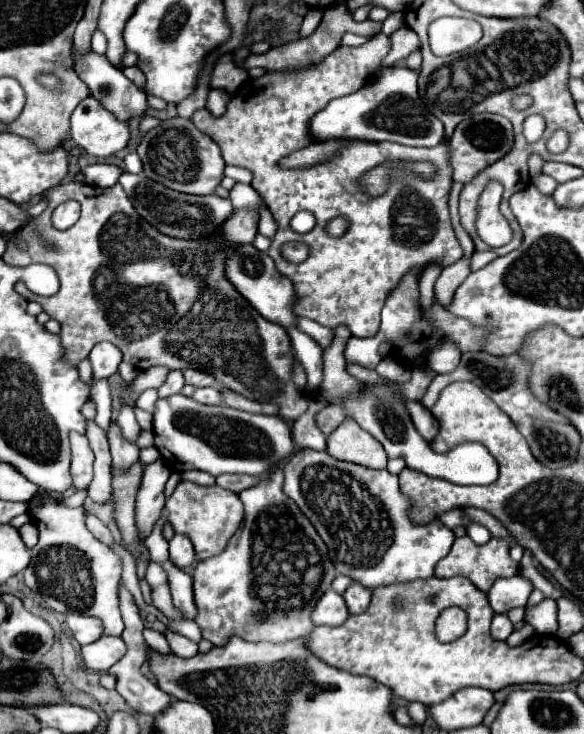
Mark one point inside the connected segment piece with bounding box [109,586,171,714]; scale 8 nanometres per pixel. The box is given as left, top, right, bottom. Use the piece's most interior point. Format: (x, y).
(142, 695)

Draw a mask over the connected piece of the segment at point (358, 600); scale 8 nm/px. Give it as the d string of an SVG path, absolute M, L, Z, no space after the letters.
M353 582L345 594L343 594L345 602L347 602L347 608L351 614L363 614L367 608L369 608L369 602L371 602L371 590Z

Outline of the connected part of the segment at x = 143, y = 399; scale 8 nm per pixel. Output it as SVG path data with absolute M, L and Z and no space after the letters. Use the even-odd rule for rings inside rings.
M149 388L149 390L145 390L145 392L139 394L139 398L137 398L137 406L143 408L143 410L147 410L147 412L153 412L153 404L155 404L155 400L157 400L157 390L155 390L155 388Z

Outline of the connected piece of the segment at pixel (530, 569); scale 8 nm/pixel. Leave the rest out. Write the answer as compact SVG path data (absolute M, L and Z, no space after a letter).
M525 550L525 554L523 554L523 570L519 572L523 578L527 578L537 590L541 590L545 596L549 596L549 598L553 598L553 600L557 600L557 598L561 598L563 596L563 592L559 590L559 588L555 588L535 566L533 566L533 562L531 562L531 552L529 550Z

